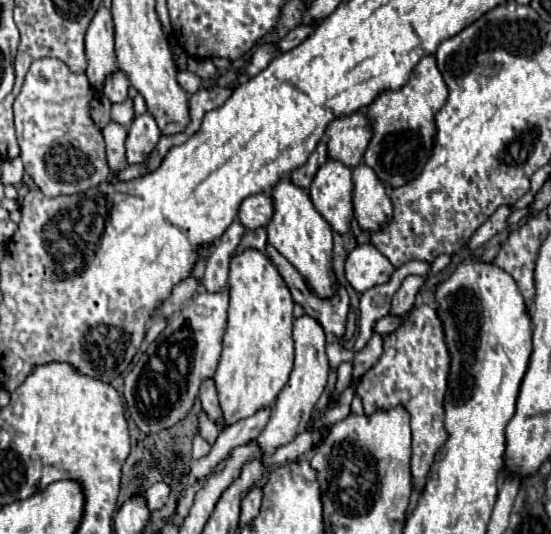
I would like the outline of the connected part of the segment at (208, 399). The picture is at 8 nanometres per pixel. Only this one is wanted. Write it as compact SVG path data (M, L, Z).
M213 378L203 380L201 390L199 390L199 400L201 400L201 404L203 404L203 410L209 414L209 418L219 424L219 422L221 422L221 410L219 410L217 388L215 388L215 380L213 380Z

